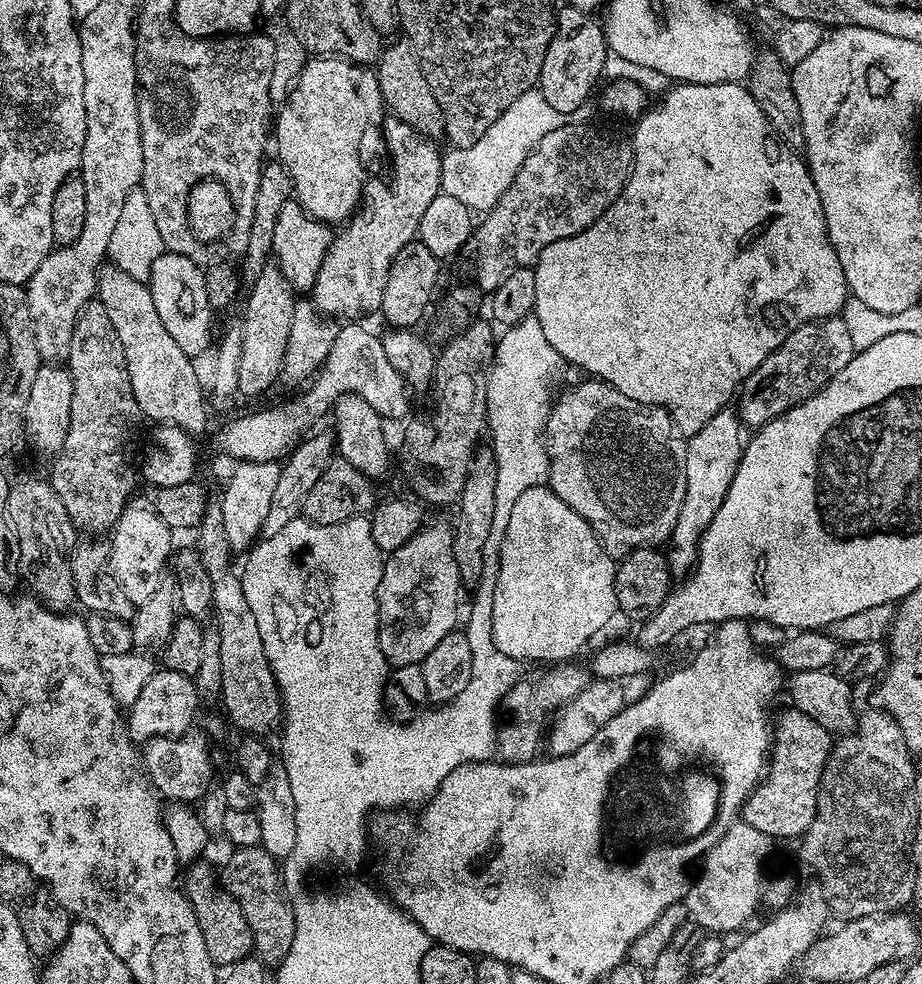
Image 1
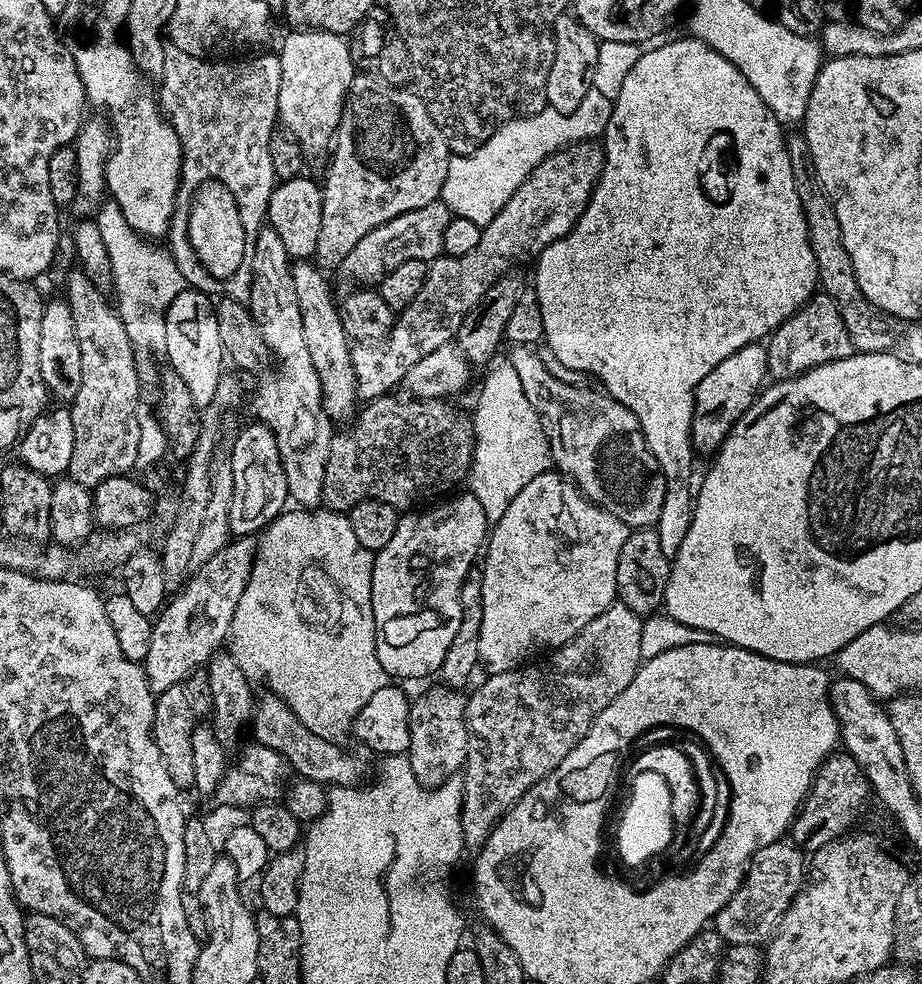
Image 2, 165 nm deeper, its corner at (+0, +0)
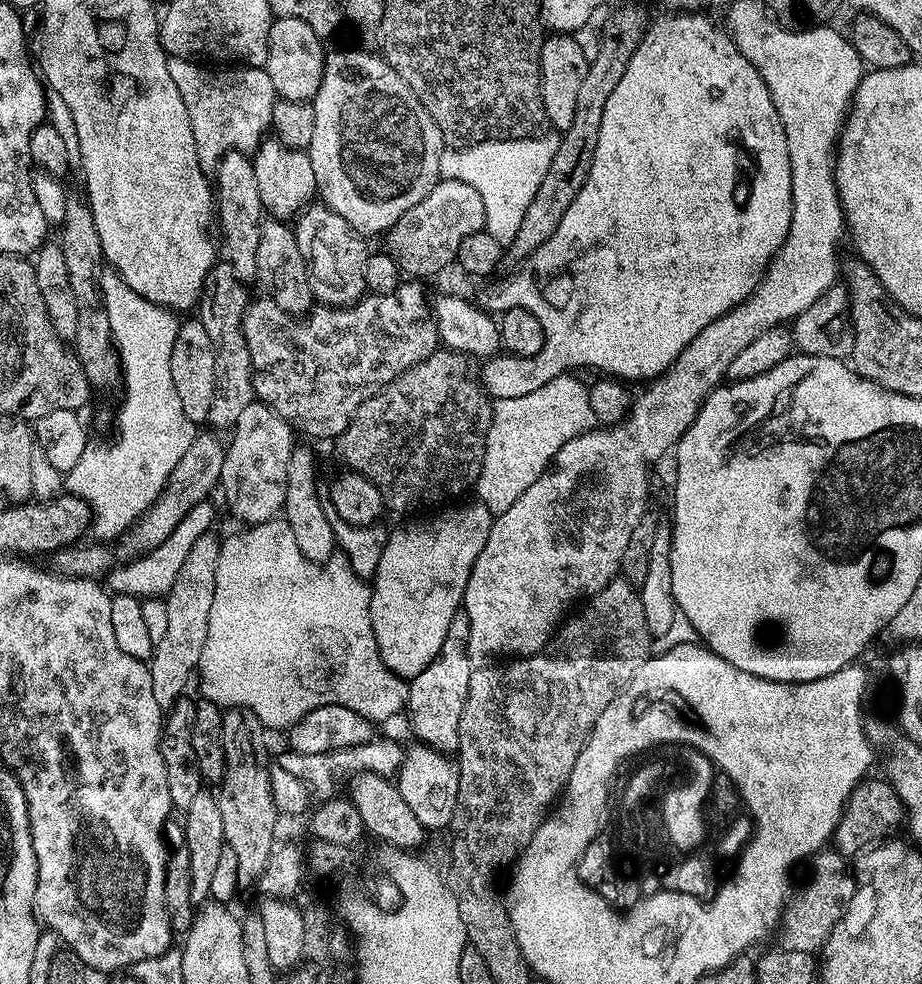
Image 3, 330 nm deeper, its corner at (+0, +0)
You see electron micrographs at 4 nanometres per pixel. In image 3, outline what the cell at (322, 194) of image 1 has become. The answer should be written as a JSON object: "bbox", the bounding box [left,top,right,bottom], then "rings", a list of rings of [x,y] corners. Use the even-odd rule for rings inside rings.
{"bbox":[268,18,326,101],"rings":[[[302,18],[273,19],[268,39],[268,63],[270,82],[274,82],[274,90],[281,100],[311,101],[316,91],[322,86],[324,62],[326,59],[325,41]]]}

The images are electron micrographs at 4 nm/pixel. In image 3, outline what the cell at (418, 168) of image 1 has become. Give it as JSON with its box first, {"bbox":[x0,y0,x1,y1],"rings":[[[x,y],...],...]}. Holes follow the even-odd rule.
{"bbox":[306,51,446,238],"rings":[[[329,51],[324,62],[322,86],[316,91],[311,106],[314,110],[314,138],[310,138],[310,146],[306,151],[310,158],[310,166],[314,166],[314,182],[319,199],[327,208],[334,210],[334,214],[346,218],[346,222],[350,222],[352,229],[359,232],[361,236],[371,238],[371,236],[378,235],[379,232],[380,235],[387,233],[388,229],[394,226],[394,222],[398,222],[398,218],[402,218],[402,214],[406,214],[406,210],[410,210],[410,206],[418,206],[418,202],[422,202],[422,198],[426,198],[426,194],[430,194],[436,181],[441,179],[439,156],[446,147],[444,135],[440,133],[434,118],[430,118],[430,114],[422,106],[420,99],[416,97],[414,90],[404,81],[402,74],[398,74],[398,70],[391,68],[383,55],[371,56],[368,52]]]}

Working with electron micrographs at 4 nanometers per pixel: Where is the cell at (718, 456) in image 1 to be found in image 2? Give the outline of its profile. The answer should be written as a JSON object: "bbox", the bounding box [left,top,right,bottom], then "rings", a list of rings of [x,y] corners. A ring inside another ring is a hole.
{"bbox":[692,343,768,454],"rings":[[[763,343],[742,346],[730,358],[718,362],[696,387],[694,414],[692,415],[692,446],[697,453],[714,454],[722,446],[726,434],[742,418],[742,414],[760,395],[768,376],[768,349]]]}

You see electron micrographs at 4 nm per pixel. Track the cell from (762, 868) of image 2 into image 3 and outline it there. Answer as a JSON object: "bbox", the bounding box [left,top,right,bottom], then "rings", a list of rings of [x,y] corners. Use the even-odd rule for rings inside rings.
{"bbox":[781,850,858,953],"rings":[[[821,850],[811,857],[812,877],[808,885],[800,892],[800,897],[793,899],[782,913],[781,936],[782,947],[786,950],[819,953],[830,938],[837,922],[844,917],[844,911],[854,898],[858,881],[850,867],[849,861],[835,850]]]}

